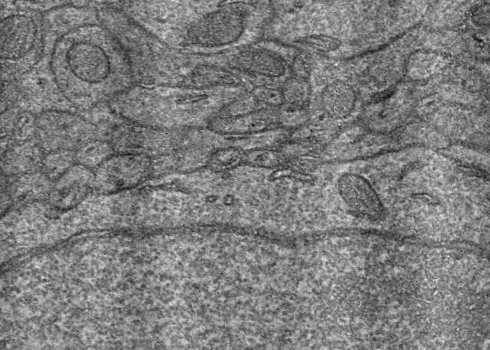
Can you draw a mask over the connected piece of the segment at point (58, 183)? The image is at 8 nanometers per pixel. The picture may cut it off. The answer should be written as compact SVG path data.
M73 164L55 181L46 201L60 210L73 208L90 192L94 170Z

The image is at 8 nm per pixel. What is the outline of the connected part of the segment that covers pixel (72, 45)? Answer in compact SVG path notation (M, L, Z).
M101 24L80 26L62 36L55 45L51 68L59 89L76 111L89 110L134 85L124 50Z

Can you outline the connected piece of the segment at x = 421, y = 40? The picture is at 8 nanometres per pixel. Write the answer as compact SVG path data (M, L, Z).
M415 26L382 48L345 59L309 53L310 72L307 78L310 93L305 108L308 123L325 128L343 128L358 122L365 106L378 93L387 91L405 78L406 62L415 51L434 51L459 59L467 55L463 28L429 30Z

